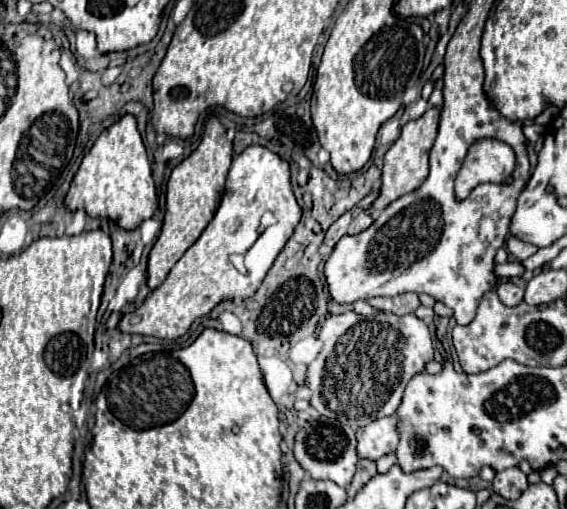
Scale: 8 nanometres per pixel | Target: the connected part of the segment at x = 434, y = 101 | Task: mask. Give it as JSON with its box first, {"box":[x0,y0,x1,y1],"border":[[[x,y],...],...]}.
{"box":[428,79,444,110],"border":[[[439,79],[435,83],[434,90],[432,94],[429,97],[428,103],[430,106],[436,106],[441,110],[442,105],[443,105],[443,86],[444,86],[444,81],[443,79]]]}

